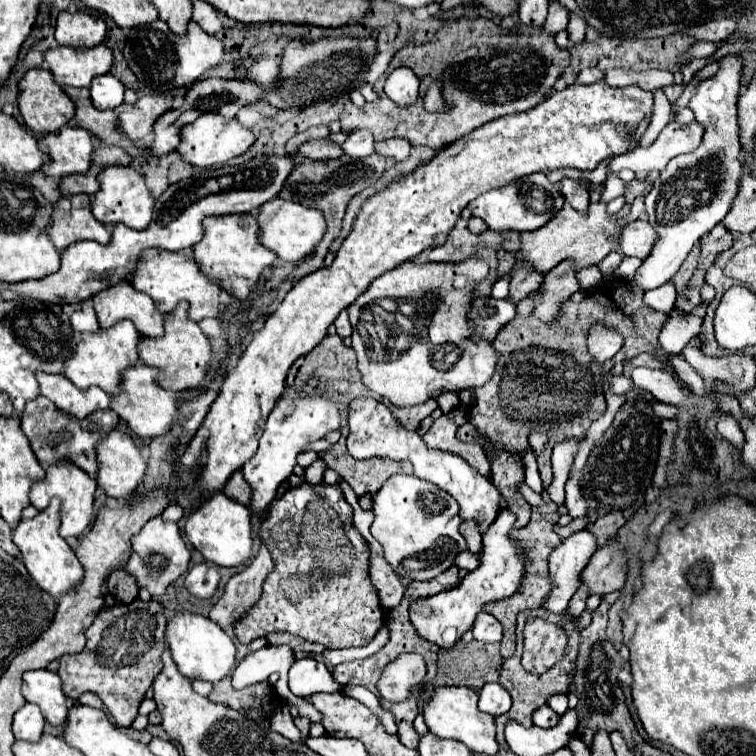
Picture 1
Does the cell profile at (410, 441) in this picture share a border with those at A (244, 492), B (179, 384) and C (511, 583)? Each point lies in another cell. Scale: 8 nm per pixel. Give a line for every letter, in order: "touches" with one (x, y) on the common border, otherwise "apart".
A: apart
B: apart
C: touches (492, 522)

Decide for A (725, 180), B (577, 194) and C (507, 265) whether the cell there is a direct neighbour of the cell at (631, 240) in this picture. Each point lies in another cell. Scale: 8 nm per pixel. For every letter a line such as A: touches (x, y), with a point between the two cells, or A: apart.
A: touches (655, 239)
B: apart
C: touches (618, 237)

